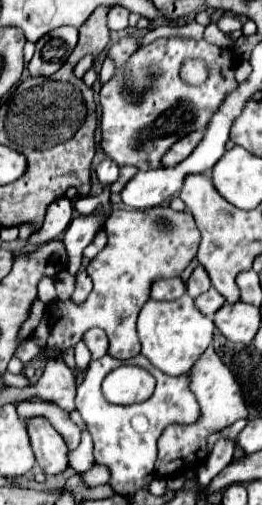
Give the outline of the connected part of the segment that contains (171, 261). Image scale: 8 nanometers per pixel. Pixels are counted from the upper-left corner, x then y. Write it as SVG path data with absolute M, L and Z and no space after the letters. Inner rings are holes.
M153 207L147 211L117 209L105 221L105 231L109 243L87 267L87 273L93 279L91 295L83 305L73 303L71 299L53 301L29 337L41 349L37 355L41 361L45 361L51 351L75 347L75 343L93 327L103 329L113 341L113 347L109 347L111 357L129 359L137 355L141 345L135 323L143 303L149 299L153 281L179 277L199 247L199 229L193 215L189 211L175 213L169 207ZM159 219L163 219L167 227L163 227Z

